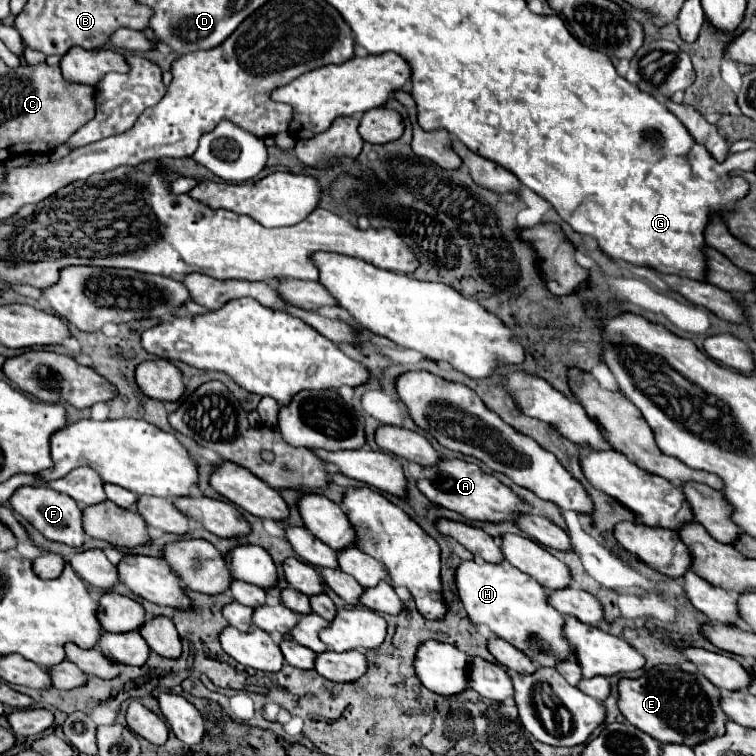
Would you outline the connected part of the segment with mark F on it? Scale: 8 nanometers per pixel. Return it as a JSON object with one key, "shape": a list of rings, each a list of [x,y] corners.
{"shape":[[[21,486],[9,498],[9,504],[19,516],[23,516],[27,522],[31,522],[45,538],[55,540],[55,542],[63,542],[67,546],[81,546],[83,544],[85,532],[81,526],[81,508],[67,494],[55,492],[45,486]]]}

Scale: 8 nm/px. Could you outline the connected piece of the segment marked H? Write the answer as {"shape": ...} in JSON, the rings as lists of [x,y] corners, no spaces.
{"shape":[[[465,560],[457,568],[455,584],[457,584],[459,598],[465,606],[471,622],[487,624],[493,634],[497,634],[499,638],[505,638],[515,648],[523,650],[529,658],[533,658],[533,662],[537,662],[541,666],[555,666],[559,660],[573,660],[573,650],[571,650],[571,646],[567,644],[567,640],[563,638],[563,632],[561,632],[565,618],[553,606],[547,604],[547,592],[539,582],[533,580],[531,576],[527,576],[527,574],[521,574],[507,560],[503,560],[499,564],[489,564],[485,560]]]}

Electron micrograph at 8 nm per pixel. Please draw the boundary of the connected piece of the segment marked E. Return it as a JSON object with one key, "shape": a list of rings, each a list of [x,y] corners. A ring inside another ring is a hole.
{"shape":[[[653,666],[647,670],[641,678],[621,678],[619,680],[619,710],[621,714],[639,730],[653,736],[659,742],[671,742],[671,744],[685,744],[695,746],[703,740],[709,740],[713,736],[725,734],[725,722],[729,720],[723,710],[719,708],[719,688],[713,686],[705,676],[699,672],[683,672],[677,666]]]}

